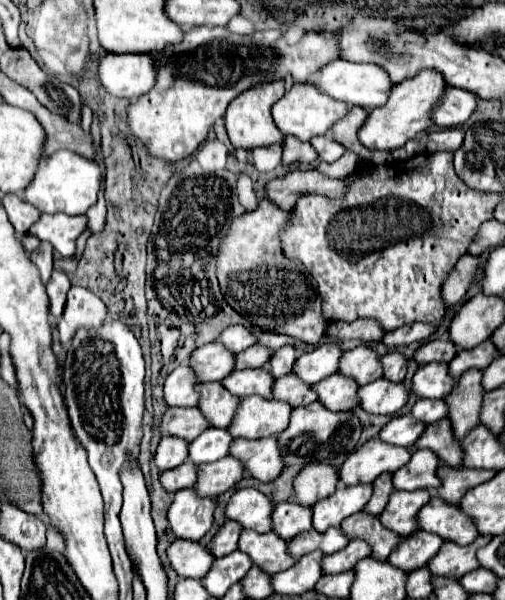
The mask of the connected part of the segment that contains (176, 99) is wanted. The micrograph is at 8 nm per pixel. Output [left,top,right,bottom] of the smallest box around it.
[127,27,339,163]

